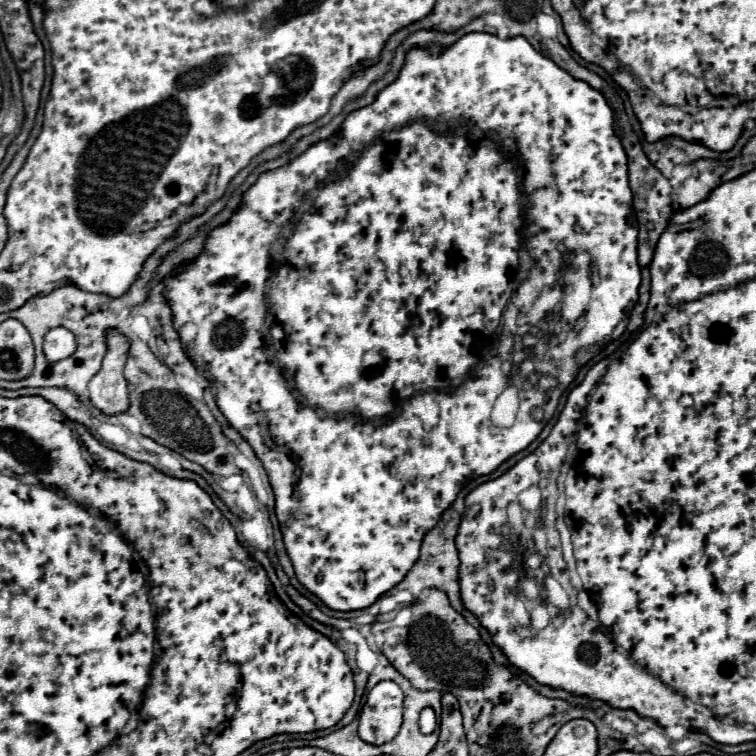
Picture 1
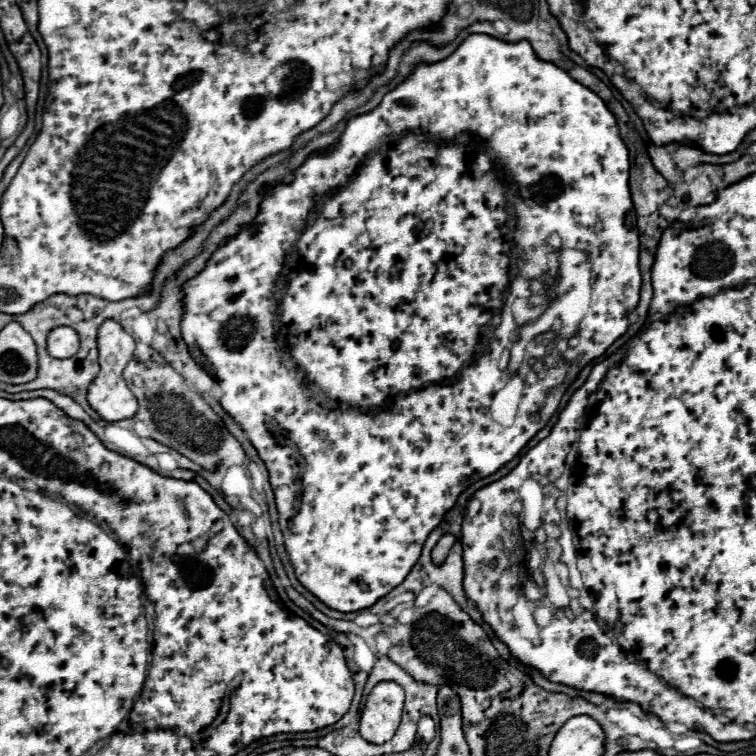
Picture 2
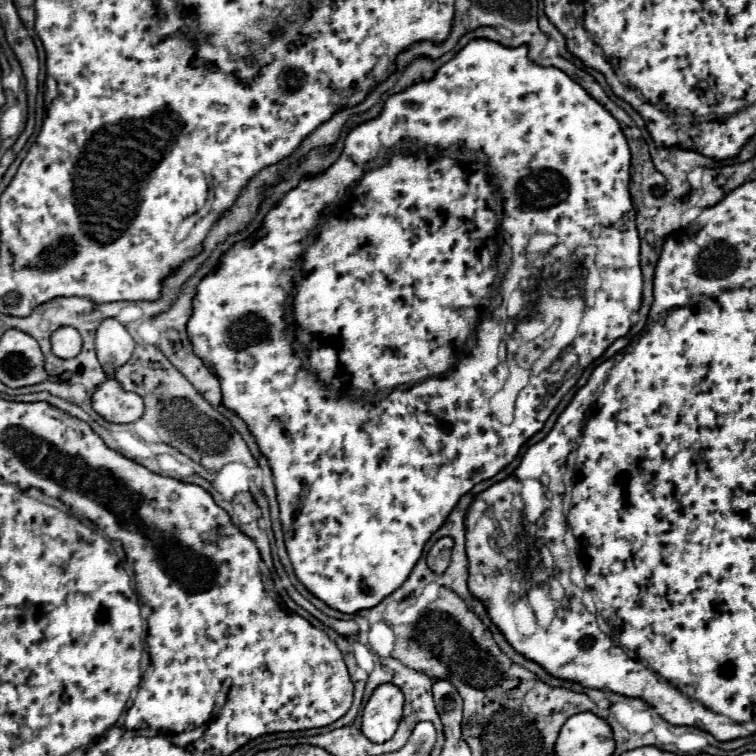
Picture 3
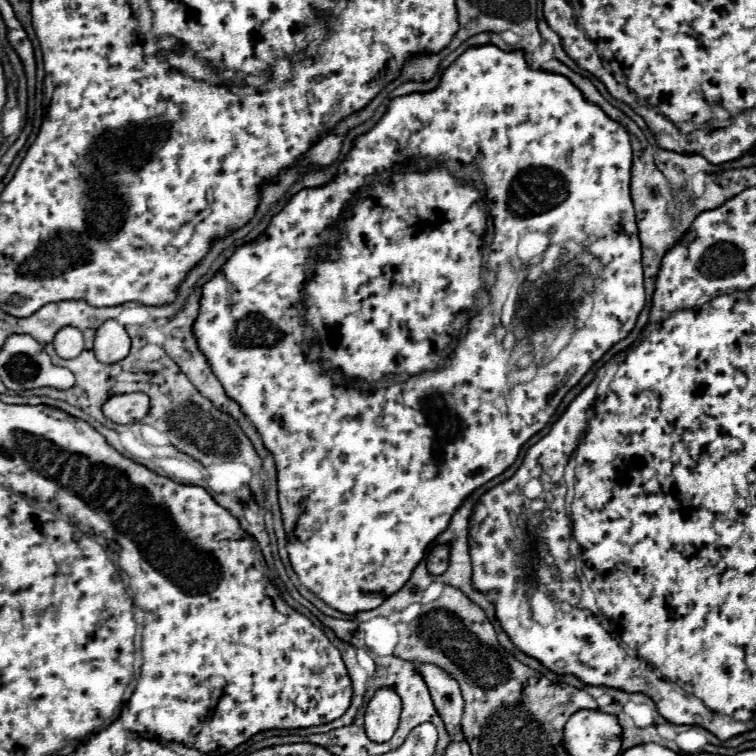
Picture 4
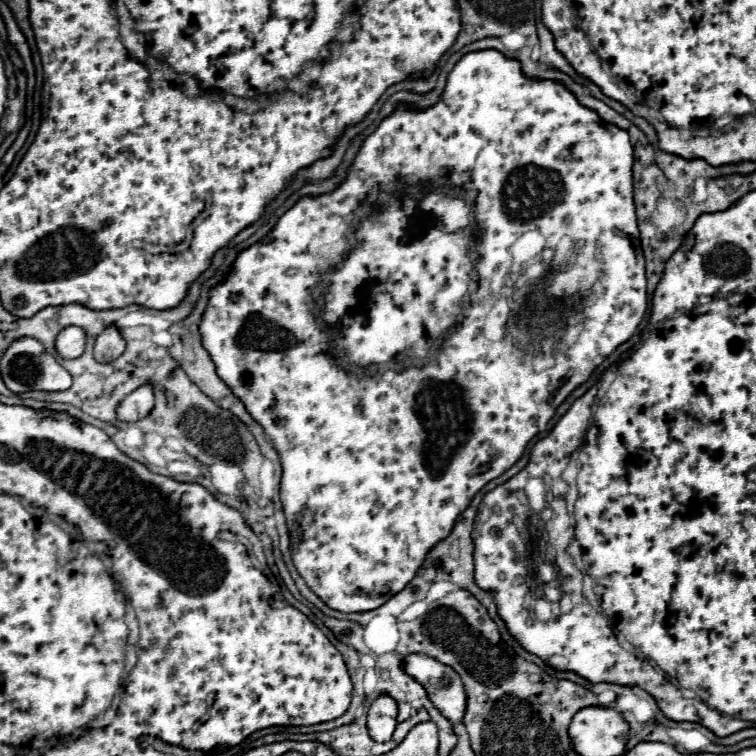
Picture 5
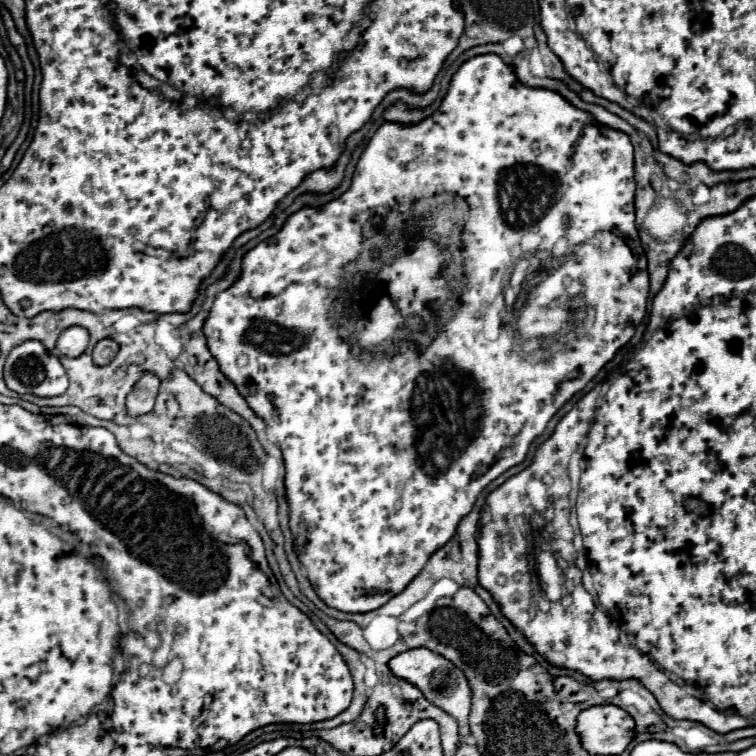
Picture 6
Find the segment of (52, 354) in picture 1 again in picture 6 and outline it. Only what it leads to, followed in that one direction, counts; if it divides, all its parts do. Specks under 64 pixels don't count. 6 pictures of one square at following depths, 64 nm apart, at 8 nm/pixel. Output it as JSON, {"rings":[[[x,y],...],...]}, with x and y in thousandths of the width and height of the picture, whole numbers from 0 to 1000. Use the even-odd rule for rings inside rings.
{"rings":[[[93,431],[79,442],[74,452],[74,466],[79,471],[101,474],[114,463],[114,458],[116,458],[116,437],[108,431]]]}

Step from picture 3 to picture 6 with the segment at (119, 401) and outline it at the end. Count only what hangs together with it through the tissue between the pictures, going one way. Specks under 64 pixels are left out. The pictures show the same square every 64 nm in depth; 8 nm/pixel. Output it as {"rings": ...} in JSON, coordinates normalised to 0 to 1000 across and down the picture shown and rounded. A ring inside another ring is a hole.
{"rings":[[[190,492],[190,497],[175,513],[175,521],[169,521],[169,529],[167,529],[169,548],[183,550],[183,548],[198,545],[204,537],[204,524],[209,519],[209,508],[212,508],[212,503],[206,495]]]}

